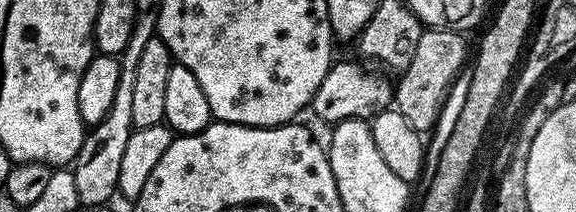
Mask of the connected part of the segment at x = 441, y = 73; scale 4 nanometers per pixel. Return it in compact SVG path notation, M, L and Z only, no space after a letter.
M425 28L419 36L419 44L413 49L413 55L400 71L401 79L395 82L395 109L407 116L411 128L428 132L441 114L441 105L457 78L461 69L466 69L464 33L453 28Z

